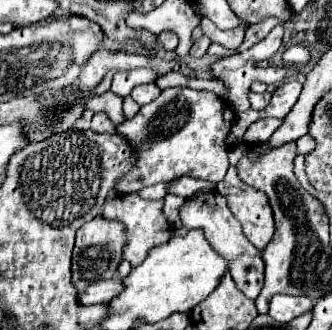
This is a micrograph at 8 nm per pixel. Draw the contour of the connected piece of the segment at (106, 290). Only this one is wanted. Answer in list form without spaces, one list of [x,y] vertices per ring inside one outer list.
[[[112,278],[112,280],[106,280],[106,282],[94,282],[76,300],[82,306],[106,304],[110,298],[114,298],[114,294],[118,294],[118,290],[122,290],[122,282],[118,278]]]

